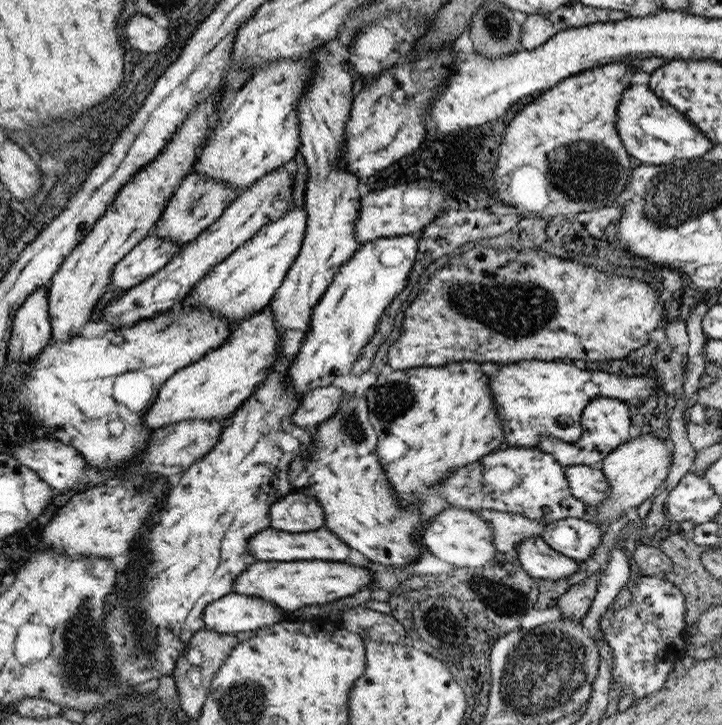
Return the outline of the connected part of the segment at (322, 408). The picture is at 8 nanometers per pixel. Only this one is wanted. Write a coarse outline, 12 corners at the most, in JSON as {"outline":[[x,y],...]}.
{"outline":[[332,384],[300,398],[292,422],[315,427],[336,415],[344,391]]}

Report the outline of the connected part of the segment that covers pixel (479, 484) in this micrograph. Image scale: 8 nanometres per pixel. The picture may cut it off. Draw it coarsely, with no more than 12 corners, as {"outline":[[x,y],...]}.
{"outline":[[497,447],[434,489],[453,507],[582,519],[552,454]]}

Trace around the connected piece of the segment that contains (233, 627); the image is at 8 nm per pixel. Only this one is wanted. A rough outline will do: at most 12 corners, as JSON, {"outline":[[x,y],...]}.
{"outline":[[244,594],[208,604],[205,628],[226,635],[286,621],[286,611]]}

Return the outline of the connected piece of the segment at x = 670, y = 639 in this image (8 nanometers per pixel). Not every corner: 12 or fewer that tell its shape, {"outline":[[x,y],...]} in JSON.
{"outline":[[642,575],[602,613],[611,684],[632,704],[687,657],[686,599]]}

